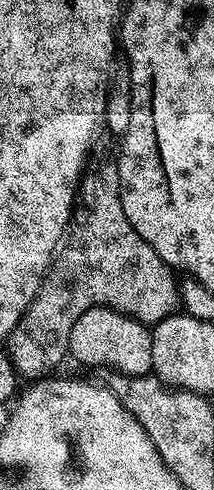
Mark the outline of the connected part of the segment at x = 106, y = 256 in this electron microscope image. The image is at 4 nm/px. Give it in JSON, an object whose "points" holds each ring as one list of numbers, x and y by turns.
{"points":[[97,153,88,160,79,178,79,192,65,244,56,252,46,277,39,284,33,303,29,303,27,308,31,313,31,373,37,374,39,379,54,374,63,357,65,361,68,356,69,331,73,323,85,315,85,311,93,307,105,307,123,313,142,325,154,327,158,321,176,316,181,305,176,270,167,265,161,255,157,255,157,251,153,251,153,247,141,239,141,235,137,235,133,223,129,223,125,215,116,158,107,153]]}

